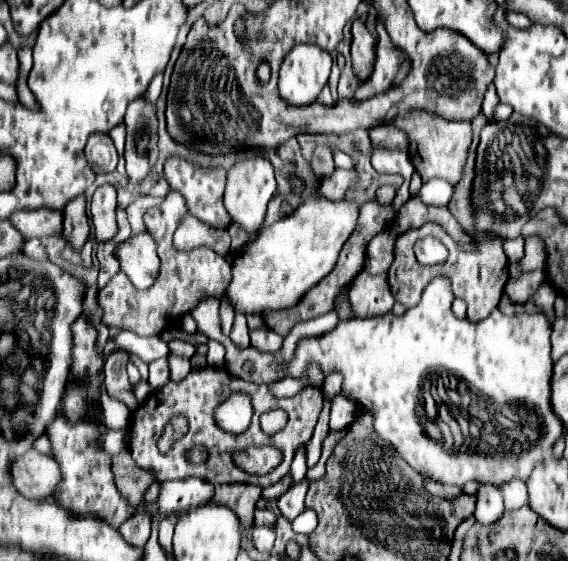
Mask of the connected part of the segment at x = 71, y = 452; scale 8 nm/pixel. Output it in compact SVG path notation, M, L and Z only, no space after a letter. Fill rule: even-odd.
M59 406L55 420L45 430L49 442L51 442L51 456L59 464L61 470L61 484L57 484L57 490L53 492L55 500L73 514L89 514L101 516L107 524L113 524L119 528L129 516L135 516L137 512L145 512L147 516L157 514L157 504L139 504L133 508L115 488L113 472L111 472L111 456L99 448L99 438L103 434L101 424L79 420L77 424L69 424L65 420L65 412Z

